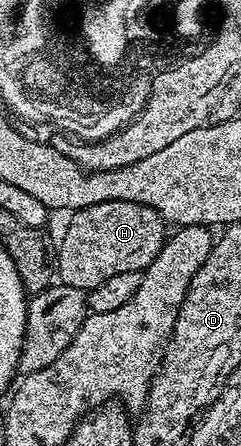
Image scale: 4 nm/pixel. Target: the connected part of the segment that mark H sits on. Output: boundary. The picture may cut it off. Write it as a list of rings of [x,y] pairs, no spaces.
[[[99,202],[95,206],[87,206],[86,208],[78,208],[68,217],[64,232],[60,233],[59,240],[61,245],[55,248],[55,272],[59,277],[60,283],[67,286],[75,286],[92,290],[95,286],[103,286],[103,282],[107,282],[107,278],[115,278],[115,274],[123,274],[130,270],[144,269],[159,254],[161,247],[165,245],[167,239],[167,222],[158,214],[151,206],[143,206],[139,202]]]

